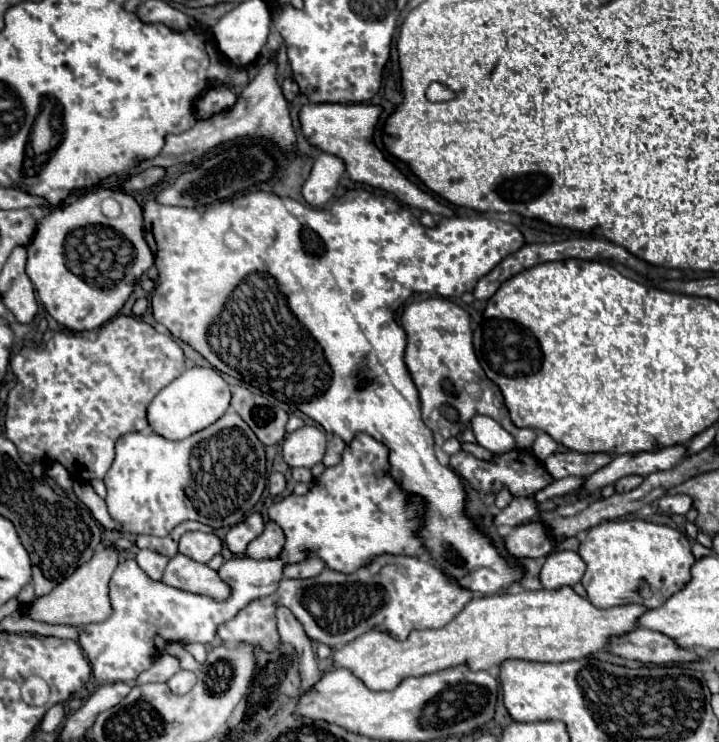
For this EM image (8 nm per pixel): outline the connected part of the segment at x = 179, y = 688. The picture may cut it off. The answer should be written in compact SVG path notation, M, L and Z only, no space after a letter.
M179 671L167 681L167 685L175 695L183 695L189 691L189 687L195 685L195 675L191 671Z

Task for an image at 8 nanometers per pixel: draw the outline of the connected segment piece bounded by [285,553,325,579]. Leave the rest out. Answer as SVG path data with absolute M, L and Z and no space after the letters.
M309 553L309 557L307 557L307 561L303 561L303 563L299 563L299 565L295 565L295 567L287 567L285 569L285 577L293 577L293 579L307 579L307 577L317 577L321 571L325 569L325 563L317 557L317 555L313 555L313 553Z

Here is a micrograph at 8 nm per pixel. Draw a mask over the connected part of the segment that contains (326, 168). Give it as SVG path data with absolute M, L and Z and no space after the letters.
M319 153L311 177L303 185L305 201L313 207L325 205L333 197L337 181L343 173L345 173L345 161L341 157L335 157L331 153Z

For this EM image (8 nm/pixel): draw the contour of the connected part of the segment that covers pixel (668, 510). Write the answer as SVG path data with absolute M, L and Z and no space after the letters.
M665 495L659 499L659 509L665 515L685 515L691 509L689 495Z

